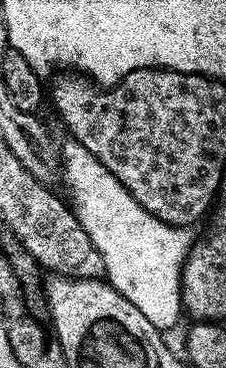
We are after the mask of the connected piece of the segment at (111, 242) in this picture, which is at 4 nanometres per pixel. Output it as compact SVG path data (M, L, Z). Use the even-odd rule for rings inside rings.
M69 138L66 141L66 144L60 145L63 184L69 187L68 199L71 201L73 212L79 218L83 230L87 230L91 242L95 242L95 250L99 250L103 258L113 288L119 290L123 298L127 298L127 302L136 306L148 320L162 322L161 320L179 319L183 316L181 272L185 269L189 250L195 244L195 237L189 233L192 231L188 227L174 226L147 214L147 210L143 210L143 206L139 206L133 195L125 191L125 187L114 178L111 170L107 170L107 166L103 166L103 162L95 158L95 154L86 150L78 140Z

